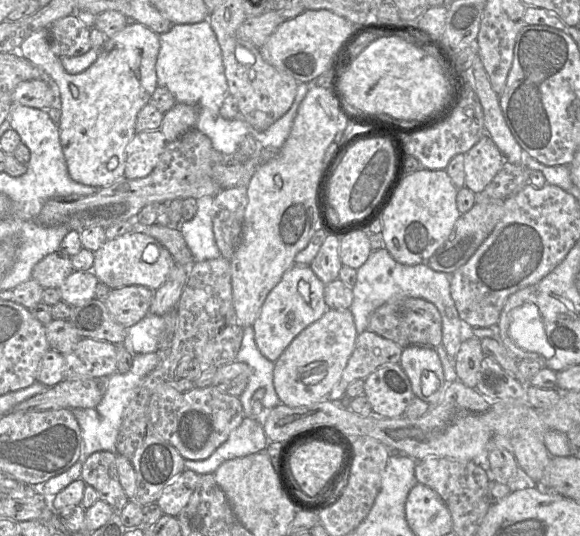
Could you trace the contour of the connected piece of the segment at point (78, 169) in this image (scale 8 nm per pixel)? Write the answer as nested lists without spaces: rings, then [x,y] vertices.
[[[129,22],[121,31],[107,38],[96,61],[85,71],[70,74],[51,48],[48,28],[41,28],[28,36],[17,52],[42,69],[56,83],[61,99],[59,121],[60,143],[69,176],[77,183],[104,188],[124,178],[125,148],[136,134],[135,124],[139,111],[150,101],[156,90],[156,61],[160,50],[159,35],[138,22]]]

